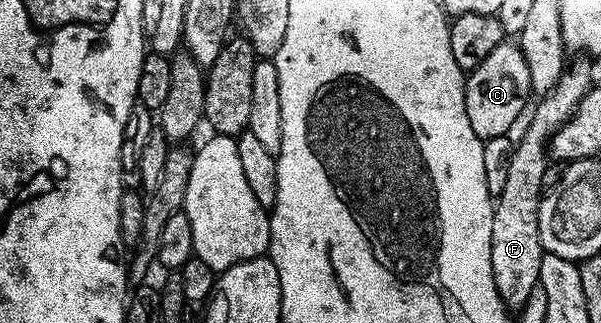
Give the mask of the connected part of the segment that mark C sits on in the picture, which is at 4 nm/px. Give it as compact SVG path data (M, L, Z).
M506 40L479 64L479 68L468 71L465 80L465 107L467 120L475 128L475 136L482 140L501 138L517 122L517 117L525 110L525 101L531 98L529 85L530 73L527 72L527 60L523 60L520 45Z

